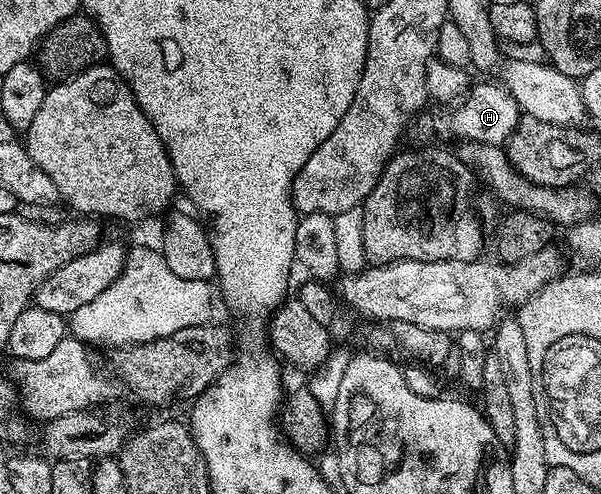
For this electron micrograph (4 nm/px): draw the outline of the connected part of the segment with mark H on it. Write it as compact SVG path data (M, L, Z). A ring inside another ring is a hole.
M474 81L464 98L452 108L442 110L445 111L441 115L422 113L416 119L415 126L421 130L434 130L441 138L457 137L457 140L482 142L488 146L500 147L504 147L509 141L509 137L515 132L517 122L523 115L523 111L517 106L515 96L511 96L511 92L498 81L497 83Z

